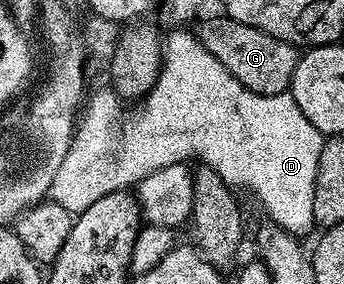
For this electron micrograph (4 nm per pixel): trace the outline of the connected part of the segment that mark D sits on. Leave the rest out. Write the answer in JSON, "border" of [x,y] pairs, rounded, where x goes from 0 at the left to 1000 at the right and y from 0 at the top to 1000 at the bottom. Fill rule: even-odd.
{"border":[[[517,92],[494,106],[494,116],[488,109],[480,116],[471,250],[459,261],[459,285],[448,292],[445,310],[422,342],[419,363],[424,370],[416,380],[401,380],[392,394],[378,394],[366,412],[355,412],[355,380],[343,370],[349,342],[328,306],[285,310],[265,338],[259,327],[215,458],[209,514],[198,514],[198,542],[186,553],[186,570],[174,570],[174,599],[163,599],[163,613],[151,627],[142,701],[154,715],[186,725],[186,739],[224,754],[256,739],[256,725],[267,725],[267,711],[291,711],[291,697],[302,697],[314,683],[387,665],[410,634],[430,627],[430,613],[453,613],[453,599],[477,599],[477,585],[547,570],[558,549],[567,549],[567,567],[628,599],[628,613],[640,613],[640,627],[651,627],[651,641],[666,648],[672,662],[683,669],[718,662],[762,715],[765,739],[785,757],[776,761],[782,785],[799,789],[808,803],[823,803],[849,831],[887,838],[901,813],[916,813],[919,803],[907,746],[907,697],[919,683],[919,599],[930,585],[930,528],[942,489],[936,465],[919,458],[919,444],[907,444],[907,430],[895,430],[895,415],[884,415],[884,401],[872,401],[872,373],[860,373],[860,359],[843,342],[840,320],[817,324],[799,338],[770,338],[721,317],[721,303],[709,303],[686,271],[663,261],[663,246],[651,246],[651,229],[628,201],[605,190],[605,176],[587,158],[587,144],[576,137],[561,109],[541,109],[552,106]]]}

